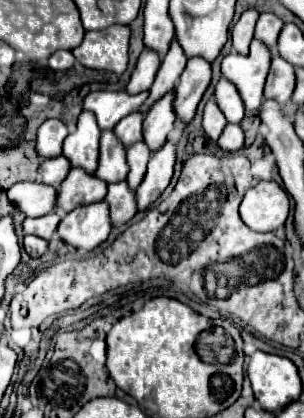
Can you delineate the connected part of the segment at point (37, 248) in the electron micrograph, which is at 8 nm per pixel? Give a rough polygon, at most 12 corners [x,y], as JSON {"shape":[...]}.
{"shape":[[24,236],[24,250],[40,258],[48,242],[38,236]]}

